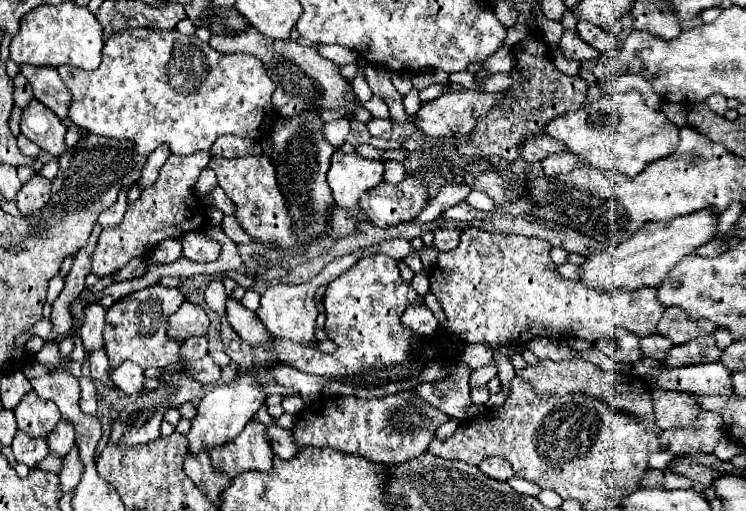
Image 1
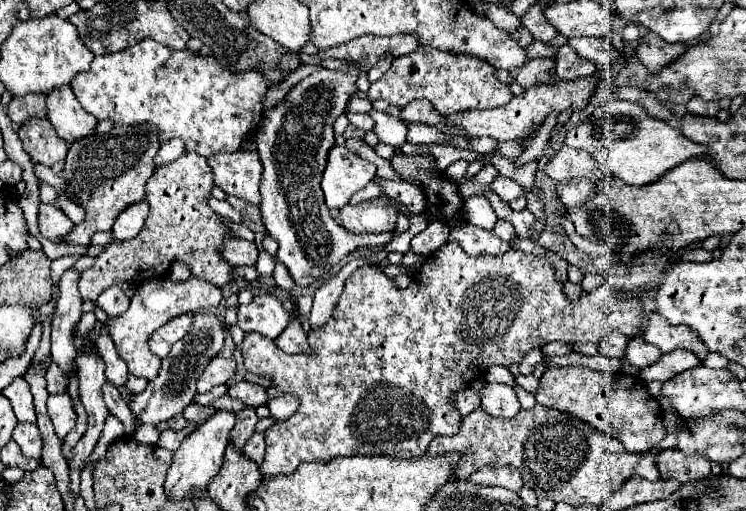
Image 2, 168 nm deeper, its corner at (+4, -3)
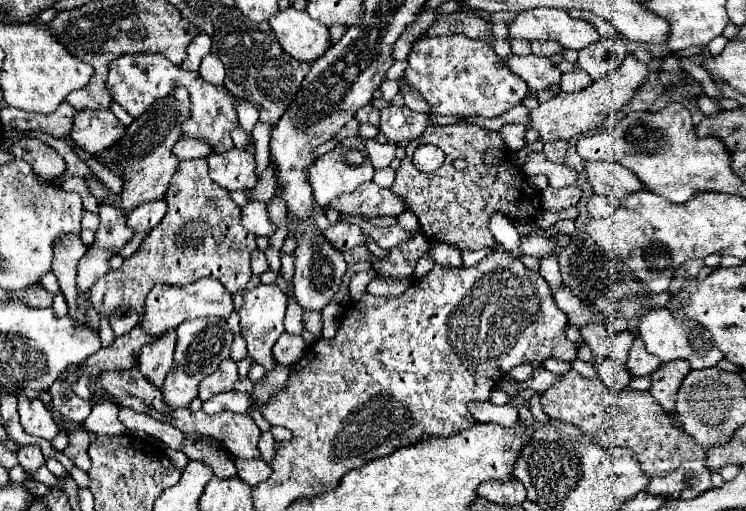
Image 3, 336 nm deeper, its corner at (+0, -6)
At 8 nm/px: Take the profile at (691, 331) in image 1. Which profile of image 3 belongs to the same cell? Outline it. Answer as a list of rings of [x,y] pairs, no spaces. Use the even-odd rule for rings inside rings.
[[[656,308],[650,310],[646,316],[640,318],[638,324],[640,338],[644,340],[644,348],[658,356],[662,362],[672,362],[672,360],[688,360],[692,370],[702,370],[708,366],[716,366],[724,356],[716,346],[712,346],[712,334],[700,326],[700,322],[684,320],[680,322],[678,318],[672,318],[672,314],[666,308]]]

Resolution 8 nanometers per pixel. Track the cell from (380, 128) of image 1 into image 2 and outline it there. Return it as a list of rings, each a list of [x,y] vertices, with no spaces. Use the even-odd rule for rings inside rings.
[[[346,113],[346,115],[354,127],[358,127],[362,131],[374,131],[374,121],[368,113]]]

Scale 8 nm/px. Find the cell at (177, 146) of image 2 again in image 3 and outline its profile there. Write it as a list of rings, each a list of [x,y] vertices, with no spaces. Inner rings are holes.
[[[182,136],[180,142],[174,146],[174,154],[180,158],[180,160],[190,160],[190,158],[206,158],[212,154],[212,148],[206,144],[206,142],[200,142],[196,138],[188,138],[188,136]]]

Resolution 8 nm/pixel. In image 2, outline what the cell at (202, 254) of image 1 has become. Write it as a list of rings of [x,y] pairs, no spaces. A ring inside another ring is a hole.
[[[236,237],[224,239],[224,243],[220,245],[220,253],[224,255],[224,261],[232,265],[256,265],[258,259],[256,243]]]

